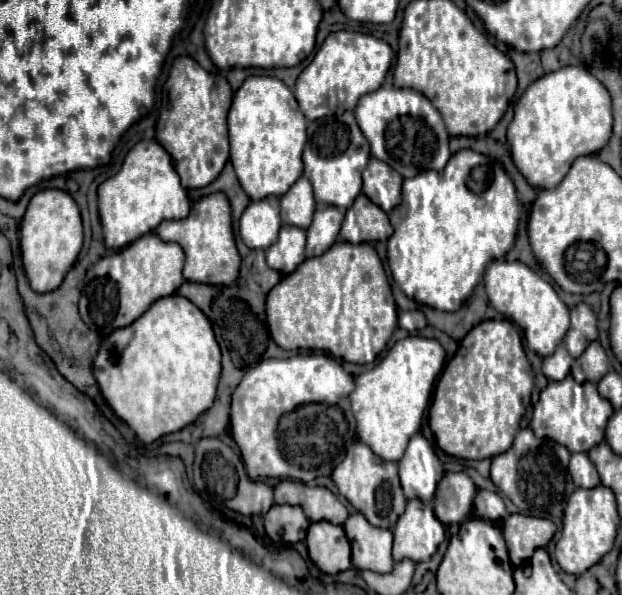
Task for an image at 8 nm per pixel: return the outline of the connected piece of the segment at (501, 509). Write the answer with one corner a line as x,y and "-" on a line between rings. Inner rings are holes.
478,491
476,501
474,501
474,511
478,517
490,519
490,521
498,521
508,515
502,497
492,491

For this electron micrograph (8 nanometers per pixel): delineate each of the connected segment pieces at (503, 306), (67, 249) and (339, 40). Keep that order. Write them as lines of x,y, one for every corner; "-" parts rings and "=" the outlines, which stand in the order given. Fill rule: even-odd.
492,261
486,267
484,283
486,283
486,293
490,299
490,305
498,313
512,317
512,321
516,325
520,325
520,329
524,331
524,339
526,339
528,349
538,353
540,357
552,355
556,345
564,339
564,335
570,327
568,307
558,297
554,287
520,261
514,261
514,263
-
528,333
530,333
530,339
528,339
=
44,189
38,191
26,209
26,215
20,225
20,249
22,249
22,263
30,287
38,293
54,291
62,279
66,277
68,269
74,265
80,249
82,249
82,219
76,201
60,189
=
336,31
326,37
322,47
316,51
312,63
298,75
294,97
306,115
314,121
332,113
352,111
356,101
372,89
380,89
386,73
392,65
392,49
386,41
372,35
354,33
354,31

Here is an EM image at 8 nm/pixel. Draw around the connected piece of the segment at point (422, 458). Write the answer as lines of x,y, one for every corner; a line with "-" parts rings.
416,433
410,439
404,457
398,461
398,473
406,499
430,503
444,471
433,445
424,439
424,435

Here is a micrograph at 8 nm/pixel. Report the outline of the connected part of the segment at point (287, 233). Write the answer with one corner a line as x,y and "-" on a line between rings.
282,225
278,241
266,251
266,263
282,275
290,275
306,259
306,231

